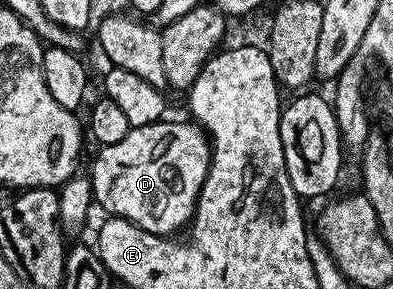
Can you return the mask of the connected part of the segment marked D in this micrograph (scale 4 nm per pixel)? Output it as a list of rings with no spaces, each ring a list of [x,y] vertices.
[[[162,120],[146,126],[134,126],[128,136],[119,144],[102,146],[96,152],[91,177],[93,179],[93,197],[96,205],[102,206],[106,215],[125,218],[131,224],[143,228],[152,234],[173,236],[177,229],[188,227],[197,209],[197,198],[205,183],[209,171],[211,143],[209,135],[192,120],[169,122]]]

